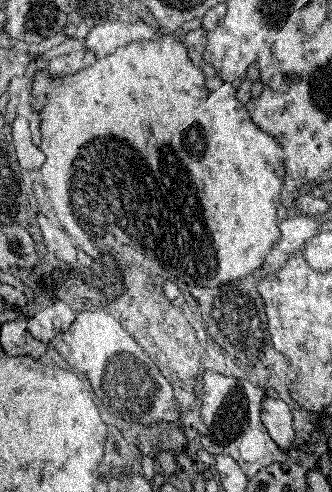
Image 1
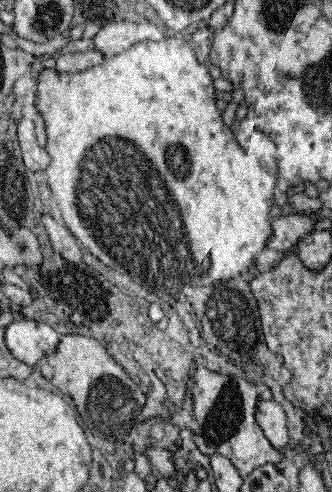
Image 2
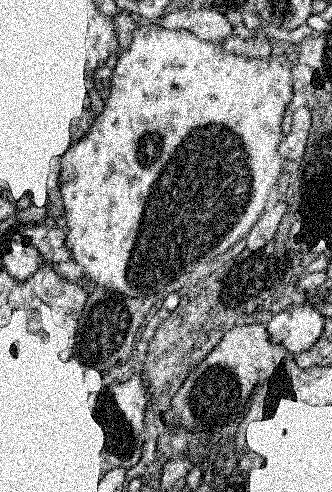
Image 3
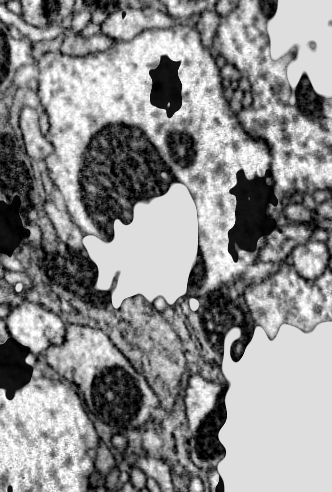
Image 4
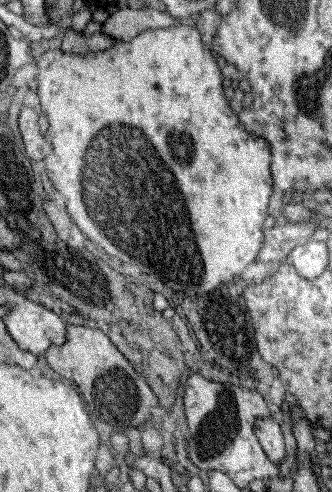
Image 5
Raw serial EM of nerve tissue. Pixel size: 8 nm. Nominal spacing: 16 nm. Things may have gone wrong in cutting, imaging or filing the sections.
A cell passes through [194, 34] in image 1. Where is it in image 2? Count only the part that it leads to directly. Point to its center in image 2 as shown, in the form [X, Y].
[202, 40]

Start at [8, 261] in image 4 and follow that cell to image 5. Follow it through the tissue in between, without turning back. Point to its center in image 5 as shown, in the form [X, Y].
[6, 258]

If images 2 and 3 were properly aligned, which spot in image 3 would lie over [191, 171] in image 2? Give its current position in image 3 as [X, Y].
[135, 159]

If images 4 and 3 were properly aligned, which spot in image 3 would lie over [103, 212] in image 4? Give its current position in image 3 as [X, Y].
[228, 212]

